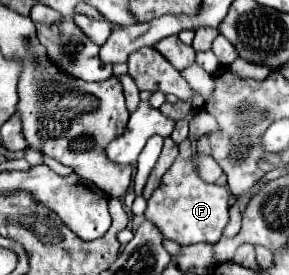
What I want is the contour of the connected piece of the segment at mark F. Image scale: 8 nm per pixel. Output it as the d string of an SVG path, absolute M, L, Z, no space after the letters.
M193 140L181 142L177 160L165 172L161 186L147 200L145 210L145 218L151 220L165 238L181 246L199 242L215 244L223 236L223 228L229 222L229 190L217 184L203 182L195 172L193 156L195 156L195 142Z

